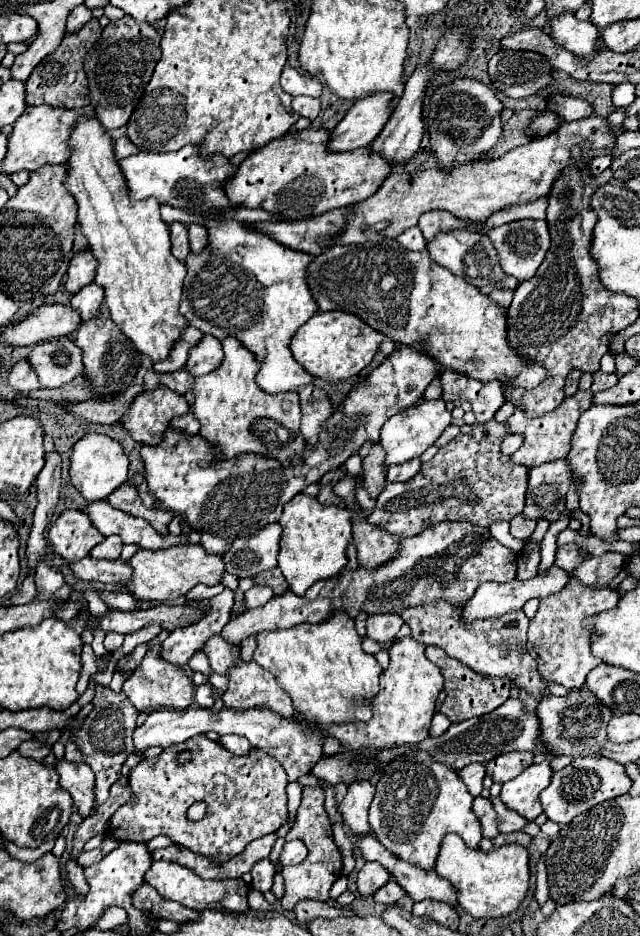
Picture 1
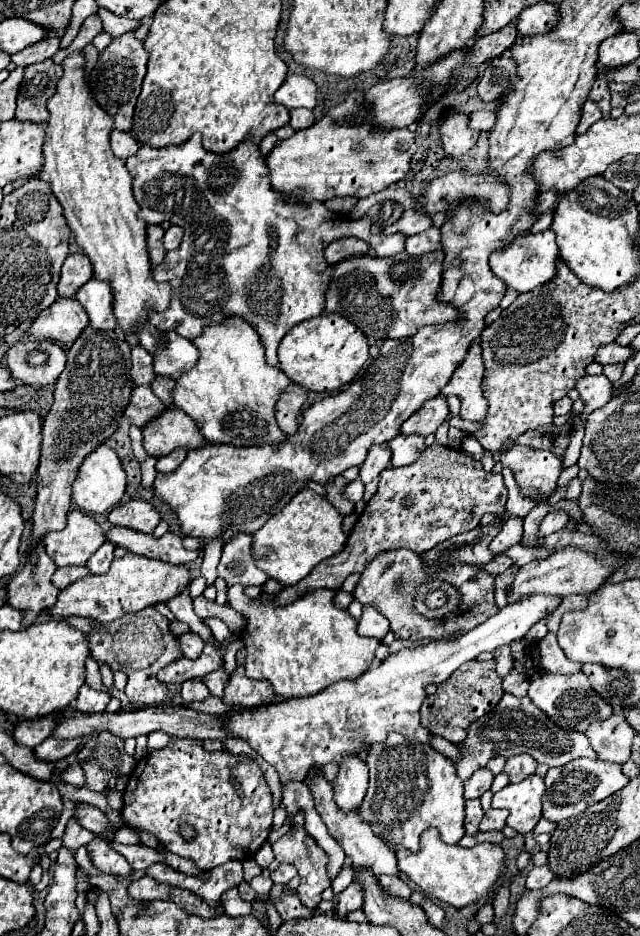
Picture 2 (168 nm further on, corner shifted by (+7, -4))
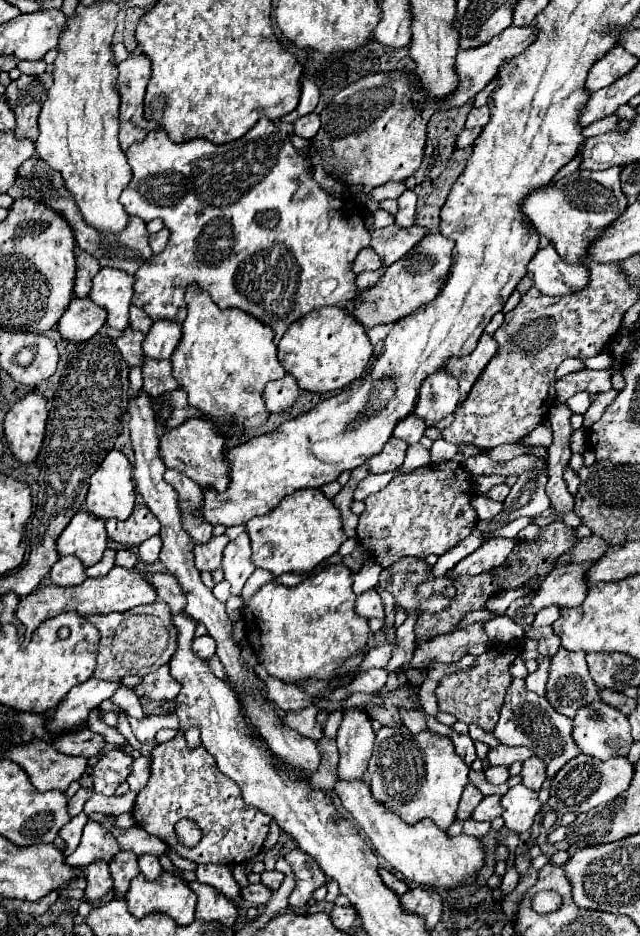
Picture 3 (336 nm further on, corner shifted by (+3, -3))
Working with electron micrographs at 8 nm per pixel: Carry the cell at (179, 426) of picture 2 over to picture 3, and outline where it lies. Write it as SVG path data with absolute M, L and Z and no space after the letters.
M188 419L182 427L170 429L160 437L160 457L168 469L182 471L200 487L214 487L214 491L226 491L230 483L230 463L224 451L224 437L216 431L208 419Z

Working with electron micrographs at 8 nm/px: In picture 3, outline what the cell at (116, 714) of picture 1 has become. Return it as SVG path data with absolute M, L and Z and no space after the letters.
M120 749L104 755L94 767L94 791L102 795L114 795L116 787L126 781L132 771L132 755L126 755Z

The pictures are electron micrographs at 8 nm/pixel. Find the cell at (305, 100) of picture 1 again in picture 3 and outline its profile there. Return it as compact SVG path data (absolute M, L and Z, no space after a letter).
M310 113L310 115L294 121L294 133L304 137L304 139L314 137L318 133L318 129L320 129L320 119L316 113Z

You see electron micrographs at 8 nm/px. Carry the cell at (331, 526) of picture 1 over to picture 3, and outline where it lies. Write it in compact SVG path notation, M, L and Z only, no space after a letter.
M300 489L290 497L284 497L268 515L250 519L246 523L246 533L252 541L252 563L276 577L288 571L312 571L318 563L334 555L348 539L342 529L340 511L320 489Z

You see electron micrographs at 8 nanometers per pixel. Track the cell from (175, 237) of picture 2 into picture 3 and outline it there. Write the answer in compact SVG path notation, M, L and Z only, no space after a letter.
M164 229L158 231L158 233L154 233L154 235L150 235L150 249L154 251L154 255L162 253L164 247L166 247L166 243L168 243L168 233Z

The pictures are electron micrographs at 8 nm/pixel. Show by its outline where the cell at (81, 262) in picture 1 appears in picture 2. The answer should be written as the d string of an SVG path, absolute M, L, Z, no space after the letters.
M68 254L62 264L62 274L58 282L58 296L72 298L88 280L92 278L92 264L86 254Z

